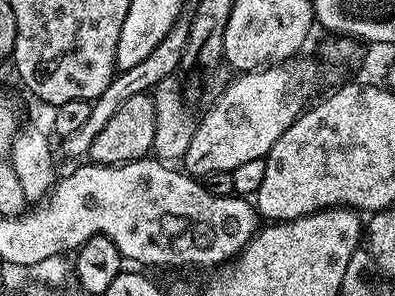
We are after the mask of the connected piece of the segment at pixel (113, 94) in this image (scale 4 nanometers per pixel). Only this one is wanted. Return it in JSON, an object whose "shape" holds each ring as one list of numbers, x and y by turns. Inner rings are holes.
{"shape":[[184,20,175,22,170,28,170,32,166,32,162,44,158,44,158,48,154,48,154,52,150,52,150,56,146,56,146,60,142,60,142,64,134,64,134,68,119,71,116,77,112,79,110,88,106,88,106,92,102,92,102,96,92,99,90,116,87,117,86,124,62,138,60,142,61,152,68,158,81,157,80,159,83,159,87,155,90,144,94,144,94,136,98,136,98,132,102,132,102,128,106,128,110,116,114,116,114,112,118,112,118,108,122,108,122,104,126,104,126,100,130,100,130,96,155,91,161,82,169,81,173,77,171,74,176,69,178,71,181,69,187,43,188,22]]}

